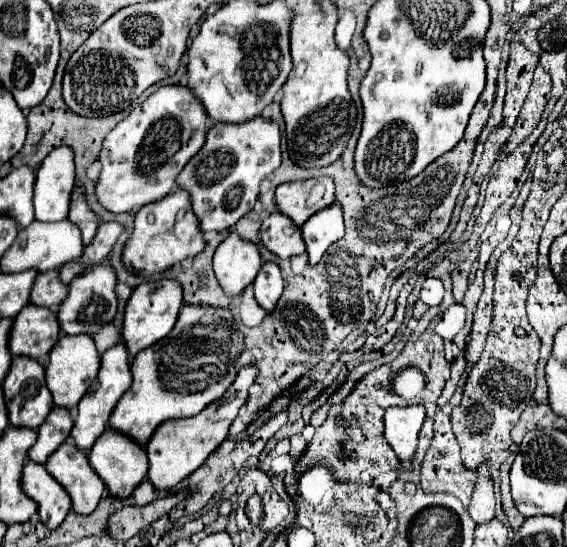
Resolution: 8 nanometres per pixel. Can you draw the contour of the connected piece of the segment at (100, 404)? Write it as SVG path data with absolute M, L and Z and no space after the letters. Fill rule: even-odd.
M116 344L114 348L106 350L102 356L100 356L100 370L98 370L98 386L96 390L88 394L84 394L84 398L78 402L78 416L74 420L74 428L70 432L74 444L80 448L80 450L90 450L94 446L94 442L98 440L98 436L106 430L106 424L108 424L108 418L114 410L114 406L118 404L118 398L128 390L132 382L132 376L130 376L130 364L128 364L128 352L124 348L124 344Z

